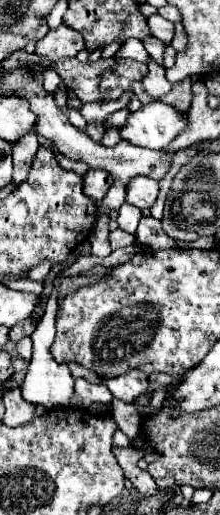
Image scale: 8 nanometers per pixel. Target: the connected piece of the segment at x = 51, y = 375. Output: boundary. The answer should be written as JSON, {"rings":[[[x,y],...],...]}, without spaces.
{"rings":[[[57,276],[54,280],[54,288],[49,299],[47,299],[47,307],[45,307],[45,315],[41,317],[37,329],[33,331],[31,339],[33,339],[33,357],[31,357],[31,365],[27,369],[25,381],[21,385],[21,393],[23,399],[27,399],[29,403],[35,405],[43,405],[45,409],[57,409],[57,407],[67,407],[71,397],[73,397],[73,375],[69,371],[67,365],[59,365],[53,357],[51,357],[51,345],[55,341],[55,313],[57,313],[57,293],[60,289],[61,277]]]}

